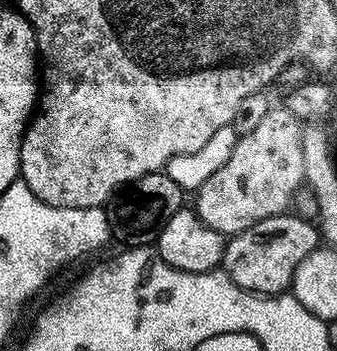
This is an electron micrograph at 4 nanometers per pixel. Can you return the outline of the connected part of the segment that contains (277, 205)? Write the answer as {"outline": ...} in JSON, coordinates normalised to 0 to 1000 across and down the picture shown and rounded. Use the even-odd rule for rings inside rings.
{"outline":[[[810,305],[786,339],[739,385],[712,390],[691,419],[691,442],[680,442],[680,464],[653,476],[635,499],[620,499],[608,521],[576,553],[573,593],[579,610],[632,658],[665,670],[694,670],[751,647],[751,635],[774,635],[774,624],[816,618],[866,593],[878,553],[902,536],[899,490],[905,453],[893,442],[893,348],[849,305]]]}

